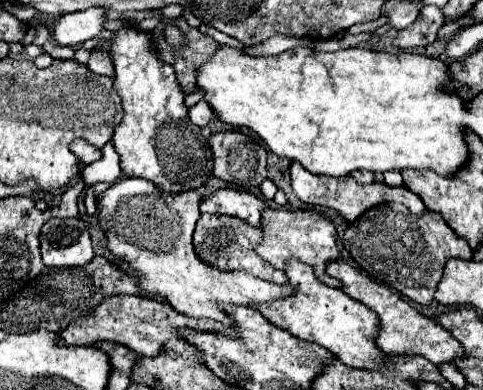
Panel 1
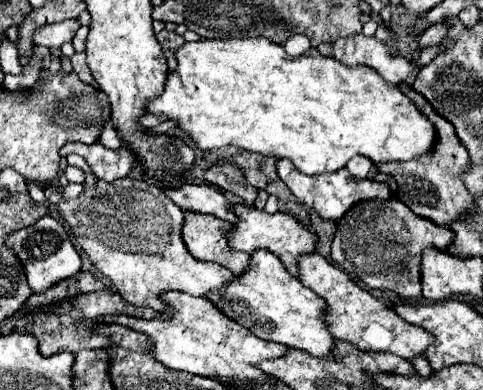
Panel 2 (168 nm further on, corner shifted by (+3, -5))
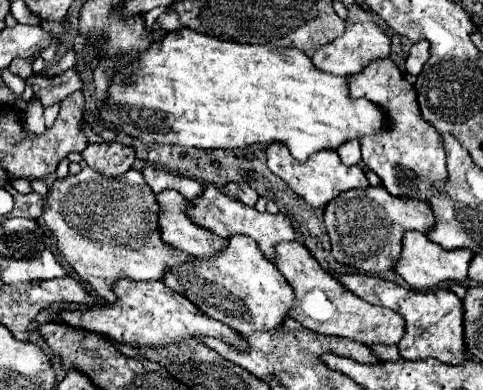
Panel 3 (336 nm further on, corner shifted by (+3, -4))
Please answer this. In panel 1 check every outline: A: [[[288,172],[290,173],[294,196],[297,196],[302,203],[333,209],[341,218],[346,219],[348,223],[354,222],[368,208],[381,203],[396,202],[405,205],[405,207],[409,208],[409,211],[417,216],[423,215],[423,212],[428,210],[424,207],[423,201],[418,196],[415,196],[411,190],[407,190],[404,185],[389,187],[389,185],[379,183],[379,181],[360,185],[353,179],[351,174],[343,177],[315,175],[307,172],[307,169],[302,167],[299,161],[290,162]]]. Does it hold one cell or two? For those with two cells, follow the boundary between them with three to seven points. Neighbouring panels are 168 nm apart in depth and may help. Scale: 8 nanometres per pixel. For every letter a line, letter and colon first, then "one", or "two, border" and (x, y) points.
A: one

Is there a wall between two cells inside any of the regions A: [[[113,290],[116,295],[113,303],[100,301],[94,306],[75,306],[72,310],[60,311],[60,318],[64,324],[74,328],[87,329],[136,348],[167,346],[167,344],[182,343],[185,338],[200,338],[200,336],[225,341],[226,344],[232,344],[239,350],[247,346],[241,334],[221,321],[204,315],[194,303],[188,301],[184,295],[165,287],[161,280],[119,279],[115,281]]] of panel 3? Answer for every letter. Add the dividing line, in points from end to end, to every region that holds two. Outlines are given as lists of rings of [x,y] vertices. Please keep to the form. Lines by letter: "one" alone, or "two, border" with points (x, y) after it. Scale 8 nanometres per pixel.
A: one

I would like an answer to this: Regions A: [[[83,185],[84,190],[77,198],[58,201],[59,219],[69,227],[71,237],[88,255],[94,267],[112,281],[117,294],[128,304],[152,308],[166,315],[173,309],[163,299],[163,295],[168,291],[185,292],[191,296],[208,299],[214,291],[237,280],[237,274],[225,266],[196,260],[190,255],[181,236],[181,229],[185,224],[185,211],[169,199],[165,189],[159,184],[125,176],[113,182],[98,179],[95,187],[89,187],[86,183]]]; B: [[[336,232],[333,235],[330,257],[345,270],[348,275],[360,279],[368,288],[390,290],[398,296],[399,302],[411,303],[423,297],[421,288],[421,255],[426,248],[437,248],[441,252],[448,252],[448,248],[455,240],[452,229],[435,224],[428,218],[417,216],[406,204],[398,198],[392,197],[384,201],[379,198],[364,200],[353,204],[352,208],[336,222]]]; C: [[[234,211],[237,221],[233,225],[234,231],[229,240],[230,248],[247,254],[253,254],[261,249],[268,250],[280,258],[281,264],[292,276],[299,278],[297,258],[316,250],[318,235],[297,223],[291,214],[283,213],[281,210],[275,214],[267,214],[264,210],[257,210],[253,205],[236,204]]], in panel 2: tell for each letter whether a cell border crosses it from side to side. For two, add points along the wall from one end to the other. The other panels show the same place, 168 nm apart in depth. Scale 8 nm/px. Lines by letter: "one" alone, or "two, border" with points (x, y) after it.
A: one
B: one
C: one

